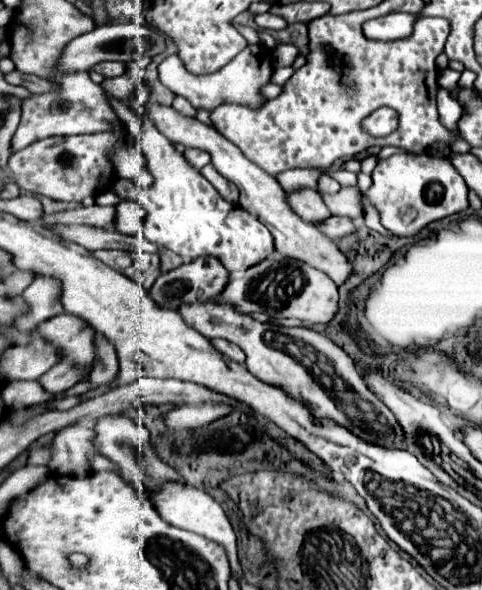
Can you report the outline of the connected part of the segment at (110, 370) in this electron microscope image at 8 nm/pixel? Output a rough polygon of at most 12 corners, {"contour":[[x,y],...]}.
{"contour":[[99,336],[95,366],[89,382],[111,386],[117,378],[115,348]]}

